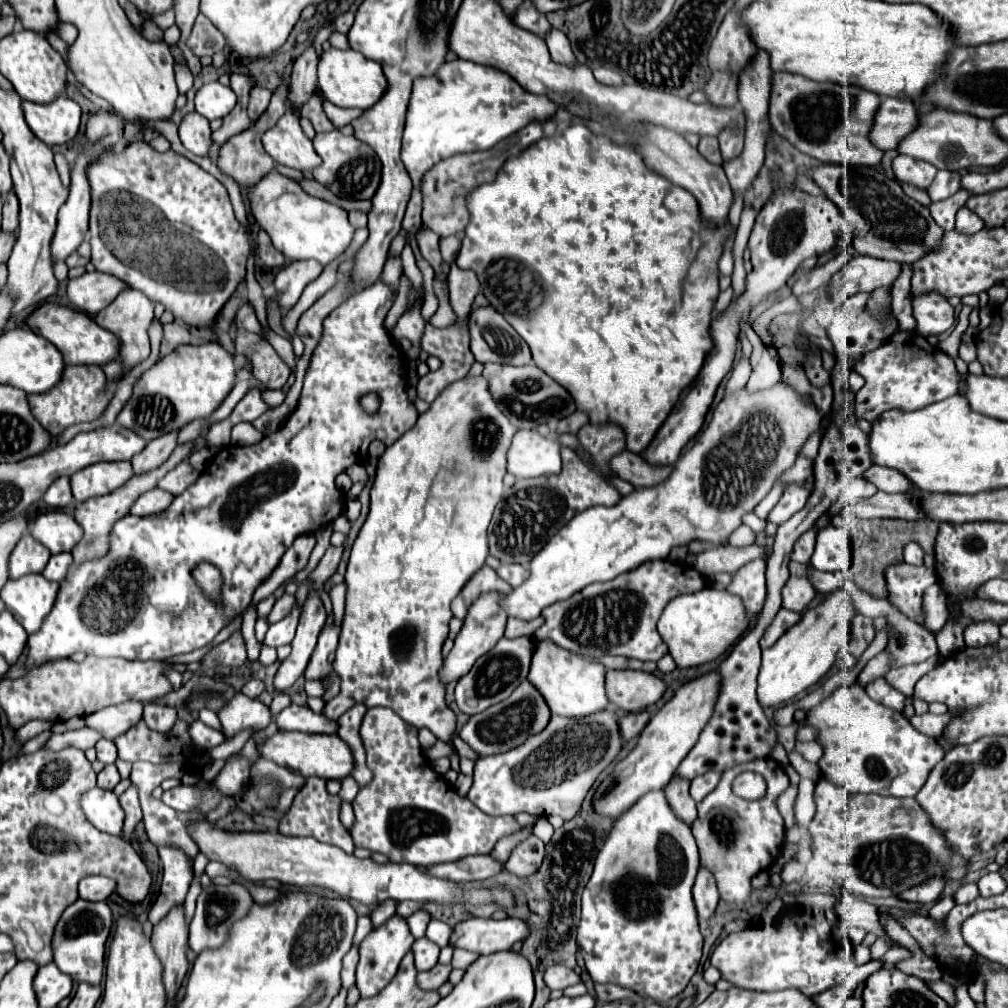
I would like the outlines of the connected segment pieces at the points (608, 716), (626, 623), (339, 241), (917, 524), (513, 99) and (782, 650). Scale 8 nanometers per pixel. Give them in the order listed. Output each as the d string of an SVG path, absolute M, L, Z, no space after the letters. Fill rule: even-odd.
M610 708L582 718L554 714L542 732L528 736L526 744L504 754L480 758L474 766L474 782L468 798L490 816L528 812L534 816L560 816L572 820L582 808L598 774L622 750L622 742L624 738L618 728L616 712Z
M650 560L640 564L638 568L620 574L618 578L610 580L610 582L602 582L602 584L590 584L586 588L582 588L580 592L576 592L574 596L570 596L568 600L562 602L554 602L550 606L546 606L542 610L542 616L546 618L546 624L542 628L536 630L536 638L550 638L552 642L556 642L562 648L568 648L574 654L582 654L588 658L602 658L606 654L618 654L618 656L626 656L626 658L636 658L636 660L652 660L658 662L664 654L668 654L668 646L664 644L664 640L658 636L656 632L656 622L658 622L658 610L662 614L664 606L680 596L680 594L692 594L698 592L702 588L706 588L706 578L694 570L692 566L678 566L670 560Z
M278 170L268 172L260 182L252 184L246 198L256 224L270 236L274 248L290 260L312 258L326 266L350 246L354 228L348 222L348 212L336 204L306 194L296 180L282 176Z
M838 516L832 518L832 524L844 526L848 528L848 532L852 534L852 564L850 570L846 572L846 576L858 584L860 590L868 592L874 598L888 598L888 588L886 588L886 578L884 572L888 566L892 564L900 564L902 562L902 550L908 542L916 542L920 544L920 548L924 550L924 554L932 554L934 552L934 542L938 536L938 524L936 520L840 520Z
M450 60L438 68L434 76L420 76L414 80L412 98L408 104L406 128L402 138L402 162L414 182L412 200L408 202L402 228L414 234L420 220L420 192L418 180L440 160L456 154L490 150L510 134L526 124L538 120L544 124L560 110L548 96L526 92L506 72L466 60Z
M834 590L830 594L824 594L822 602L816 608L808 608L800 622L794 624L774 646L762 650L762 668L760 668L760 676L758 676L758 700L762 706L776 706L780 702L786 702L790 698L794 698L796 694L808 690L810 686L814 686L834 664L836 654L842 646L846 646L848 638L850 638L850 628L852 628L852 620L856 616L856 608L850 602L848 594L844 590Z

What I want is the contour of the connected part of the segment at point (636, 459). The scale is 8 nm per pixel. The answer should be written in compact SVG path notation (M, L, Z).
M620 452L618 456L612 456L608 462L608 468L620 476L622 480L630 482L632 486L640 488L640 486L654 486L662 480L666 480L668 472L672 472L672 466L666 468L652 468L650 464L646 464L642 460L642 456L634 454L634 452Z

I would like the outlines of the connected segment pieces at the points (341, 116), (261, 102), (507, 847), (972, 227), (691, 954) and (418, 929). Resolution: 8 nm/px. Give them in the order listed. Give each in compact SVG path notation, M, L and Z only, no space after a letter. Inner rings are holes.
M324 102L324 112L330 118L330 122L334 124L334 128L342 128L342 126L350 124L352 120L356 120L356 118L360 118L364 114L358 108L340 108L340 106L330 104L330 102Z
M254 86L254 96L250 96L250 102L248 102L248 116L252 118L252 122L268 108L270 98L272 98L272 92L268 88Z
M524 826L522 830L518 830L518 832L510 834L510 836L504 836L504 838L498 840L498 844L494 846L492 856L494 856L496 860L500 860L500 862L506 862L508 856L512 854L514 846L518 846L518 844L520 844L522 840L526 840L530 834L532 834L532 826Z
M966 208L958 210L954 230L958 230L960 234L974 234L974 232L980 232L982 228L984 228L984 224L982 224L982 220L978 220L978 216L974 216L972 212L966 212Z
M654 790L654 792L648 792L646 796L642 796L630 810L626 810L614 824L610 836L606 838L602 850L598 852L596 856L596 862L594 862L594 872L584 888L584 894L582 894L582 920L580 920L580 926L578 926L578 946L580 946L580 952L584 956L584 966L588 970L588 974L592 976L594 982L600 982L600 984L616 984L616 986L622 986L622 988L628 988L636 994L642 994L650 1000L654 1000L656 1004L662 1004L662 1002L668 1002L670 998L678 996L690 982L690 978L694 976L698 964L700 964L700 958L702 958L702 944L704 944L704 938L700 934L700 926L698 926L698 914L696 914L696 906L694 906L694 900L692 900L692 884L694 884L694 876L696 876L696 870L698 870L698 846L694 842L694 836L692 836L692 830L682 824L674 812L670 812L670 806L666 804L666 796L662 790Z
M420 910L420 912L416 912L416 914L412 914L412 916L408 918L408 926L410 926L410 932L412 932L414 938L422 938L422 936L424 936L430 918L432 918L432 916L430 916L426 910Z

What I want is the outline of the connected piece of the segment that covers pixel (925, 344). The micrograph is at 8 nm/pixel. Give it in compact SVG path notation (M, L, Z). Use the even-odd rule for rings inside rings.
M898 330L894 332L882 348L868 352L854 370L865 380L864 388L856 392L856 416L868 422L876 420L890 408L918 410L948 396L958 394L960 374L954 360L944 354L938 346L932 346L922 334Z

